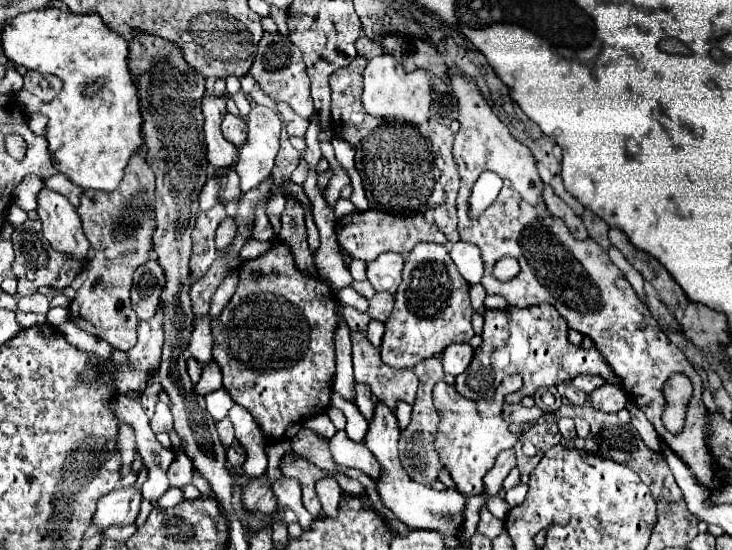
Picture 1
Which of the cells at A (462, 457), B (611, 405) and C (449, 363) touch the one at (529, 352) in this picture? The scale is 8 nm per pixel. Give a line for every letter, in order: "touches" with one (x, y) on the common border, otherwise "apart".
A: touches (471, 398)
B: touches (615, 385)
C: touches (468, 365)

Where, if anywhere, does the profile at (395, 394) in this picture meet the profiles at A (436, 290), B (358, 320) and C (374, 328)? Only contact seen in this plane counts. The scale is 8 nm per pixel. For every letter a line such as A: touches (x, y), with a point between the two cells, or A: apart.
A: touches (389, 364)
B: touches (358, 331)
C: touches (370, 341)

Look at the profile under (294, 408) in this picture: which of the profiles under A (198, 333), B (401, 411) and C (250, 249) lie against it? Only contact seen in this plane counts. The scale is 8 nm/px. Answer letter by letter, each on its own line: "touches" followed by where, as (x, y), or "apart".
A: touches (212, 338)
B: apart
C: touches (261, 254)

